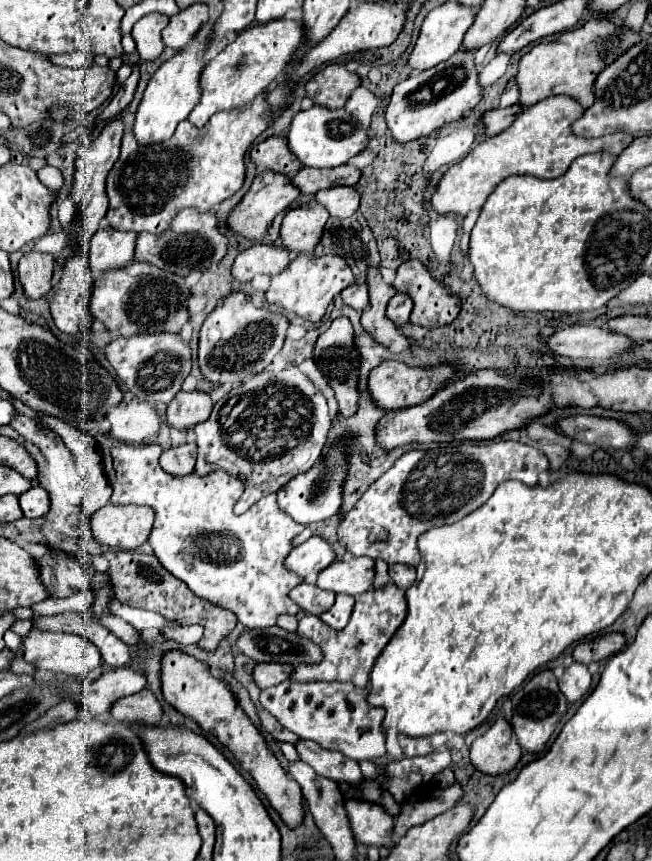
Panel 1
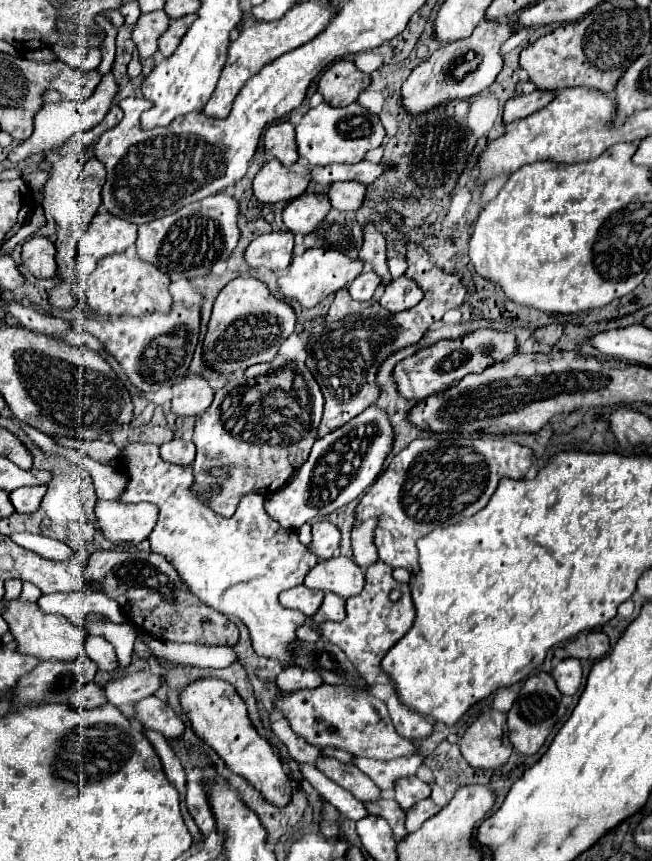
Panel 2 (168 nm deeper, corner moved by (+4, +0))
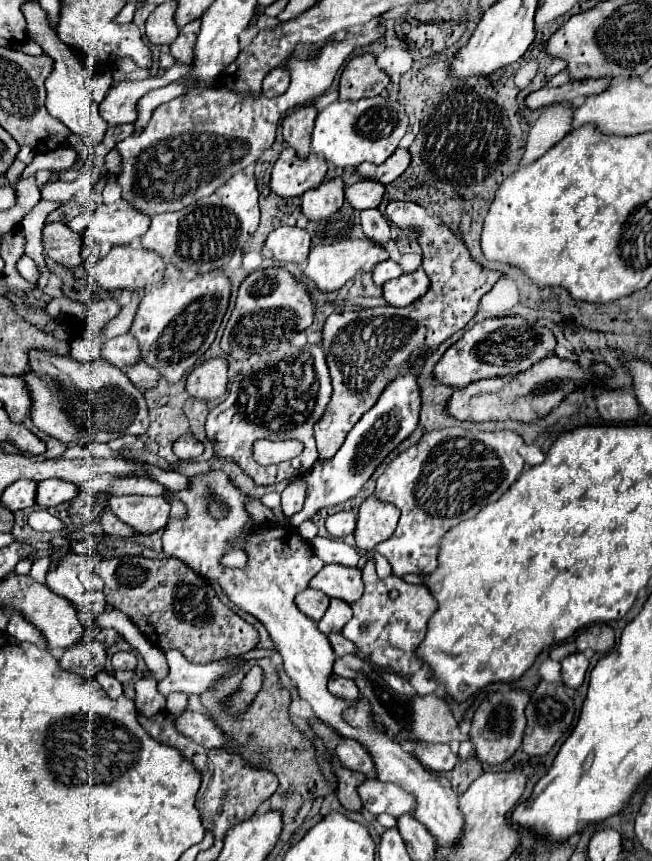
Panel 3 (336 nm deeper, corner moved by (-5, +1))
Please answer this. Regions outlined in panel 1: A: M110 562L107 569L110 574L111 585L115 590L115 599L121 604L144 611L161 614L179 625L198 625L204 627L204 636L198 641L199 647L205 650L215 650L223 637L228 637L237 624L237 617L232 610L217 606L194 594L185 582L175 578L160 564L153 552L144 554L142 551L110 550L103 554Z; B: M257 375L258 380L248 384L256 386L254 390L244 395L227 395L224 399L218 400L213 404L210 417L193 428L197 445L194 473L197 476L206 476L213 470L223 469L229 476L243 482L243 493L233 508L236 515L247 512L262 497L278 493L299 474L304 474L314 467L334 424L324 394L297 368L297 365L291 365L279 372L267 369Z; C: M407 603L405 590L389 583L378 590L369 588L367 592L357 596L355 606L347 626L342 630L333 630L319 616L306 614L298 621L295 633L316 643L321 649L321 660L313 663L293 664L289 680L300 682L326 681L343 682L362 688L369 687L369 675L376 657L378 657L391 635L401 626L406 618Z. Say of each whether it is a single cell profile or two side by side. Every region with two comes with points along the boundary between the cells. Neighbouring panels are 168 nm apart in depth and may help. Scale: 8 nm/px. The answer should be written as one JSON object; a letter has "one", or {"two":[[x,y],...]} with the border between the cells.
{"A":"one","B":"one","C":"one"}

